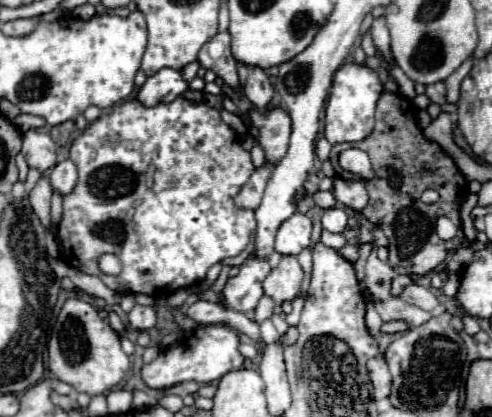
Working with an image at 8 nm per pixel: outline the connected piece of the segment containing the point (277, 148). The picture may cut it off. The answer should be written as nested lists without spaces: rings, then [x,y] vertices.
[[[272,108],[266,114],[250,114],[252,124],[260,130],[260,146],[268,164],[278,164],[288,152],[290,116],[282,108]]]

